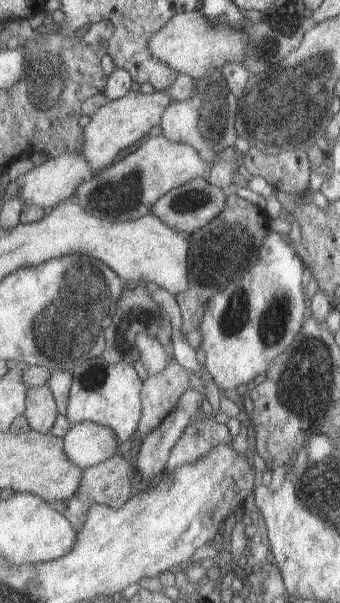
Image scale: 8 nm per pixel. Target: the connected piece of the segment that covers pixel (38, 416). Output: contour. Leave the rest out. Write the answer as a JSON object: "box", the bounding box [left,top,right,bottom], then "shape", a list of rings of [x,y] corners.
{"box":[26,384,62,434],"shape":[[[50,384],[30,390],[26,418],[30,420],[32,430],[38,430],[42,434],[52,434],[58,414],[62,414],[62,410],[58,408],[58,398],[52,392]]]}

